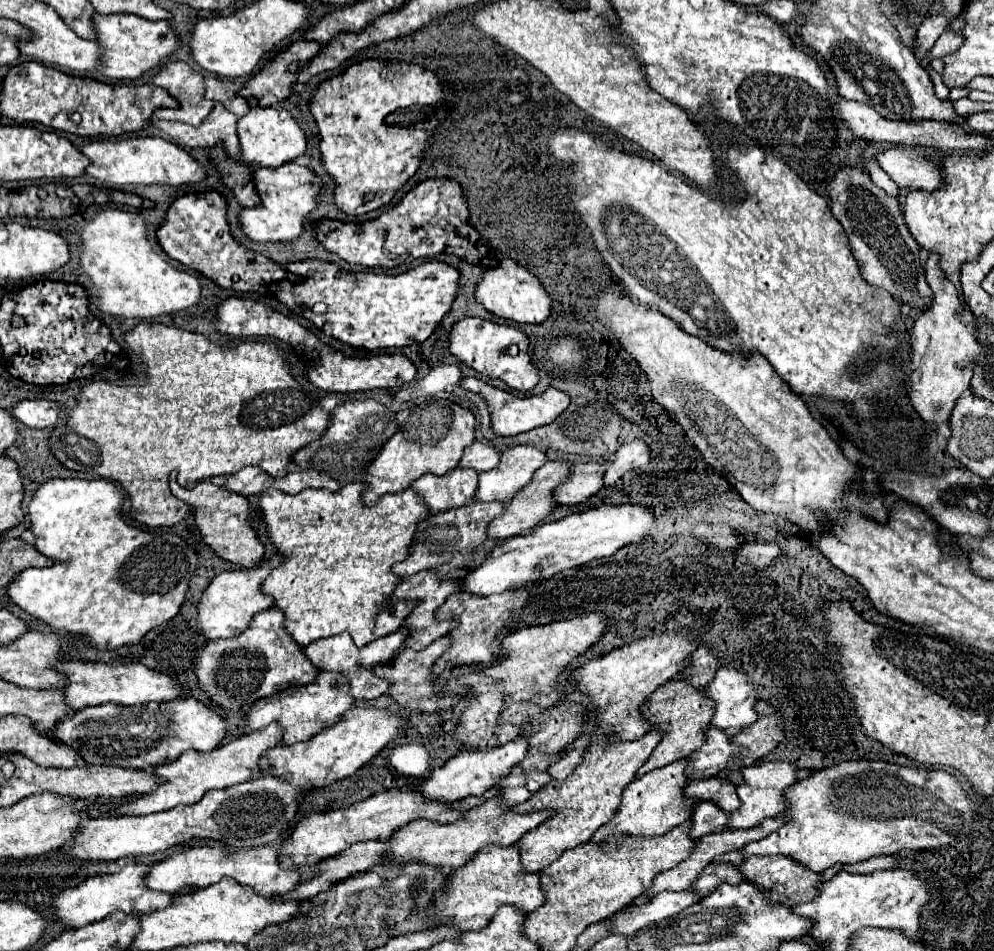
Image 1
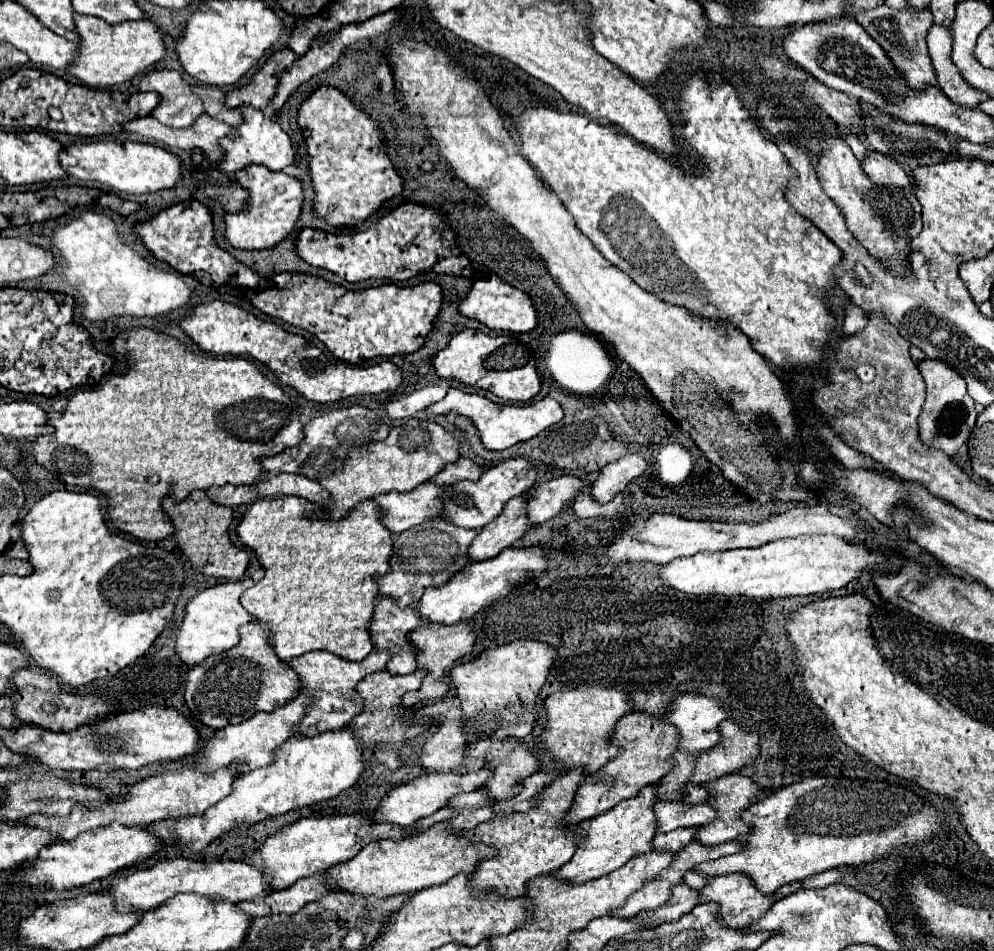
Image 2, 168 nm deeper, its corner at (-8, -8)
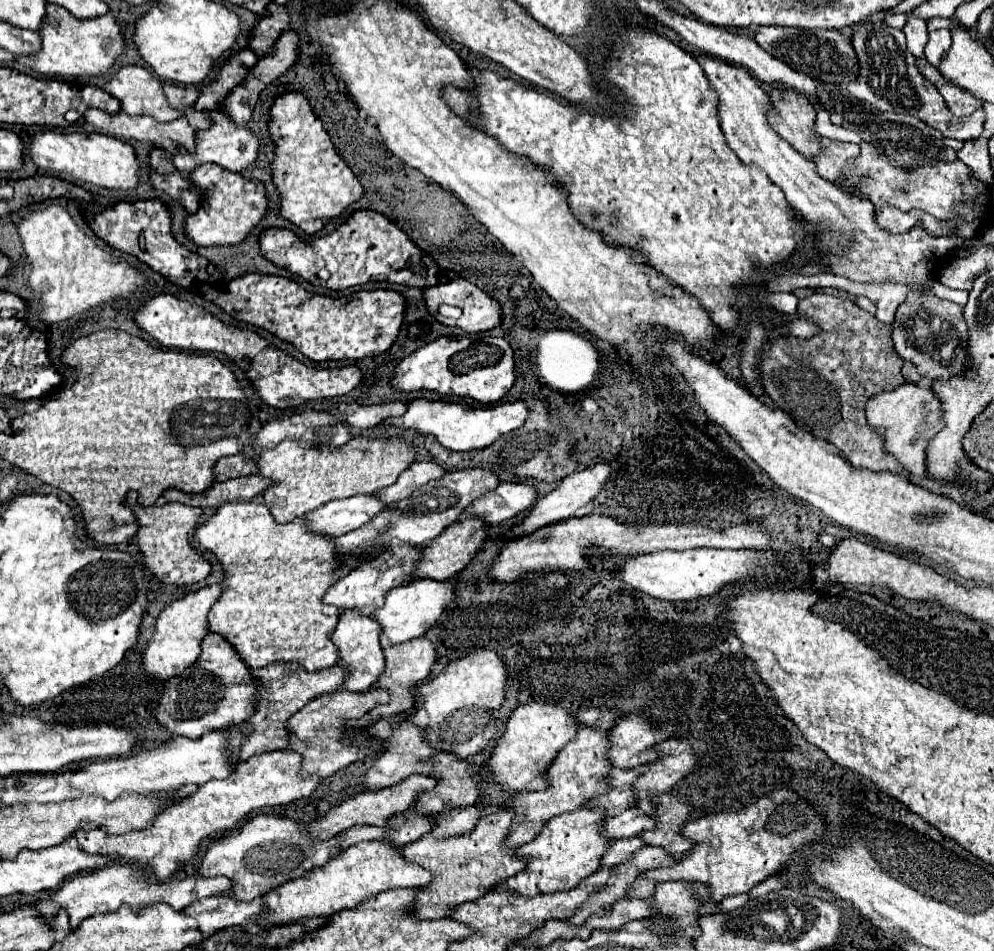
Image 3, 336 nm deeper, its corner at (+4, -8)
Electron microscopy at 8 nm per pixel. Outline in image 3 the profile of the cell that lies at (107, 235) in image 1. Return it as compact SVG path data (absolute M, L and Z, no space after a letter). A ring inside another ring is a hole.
M45 206L25 216L25 220L19 222L19 236L31 262L29 286L41 294L41 320L45 322L63 322L103 302L129 298L149 282L149 278L129 262L115 262L115 256L99 248L61 206Z

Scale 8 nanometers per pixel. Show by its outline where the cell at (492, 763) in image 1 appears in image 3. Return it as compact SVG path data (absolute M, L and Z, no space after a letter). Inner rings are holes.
M411 774L409 778L405 778L403 782L395 784L395 786L387 786L387 788L381 788L381 790L373 790L373 792L363 792L363 794L357 794L355 798L351 800L345 800L341 806L337 808L331 808L331 812L327 812L325 816L321 816L319 820L311 822L307 826L307 832L313 836L313 838L321 838L321 840L327 840L327 838L333 838L345 830L349 830L351 826L357 826L357 824L371 824L371 826L385 826L389 818L405 812L409 806L415 804L415 800L427 792L427 790L433 790L437 786L437 778L431 778L431 776L425 776L425 774Z

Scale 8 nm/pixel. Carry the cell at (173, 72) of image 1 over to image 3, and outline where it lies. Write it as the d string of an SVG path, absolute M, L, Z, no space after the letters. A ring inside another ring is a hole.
M123 66L115 74L115 78L105 84L105 92L113 94L121 102L121 110L127 112L129 116L151 116L157 122L171 122L183 116L181 110L169 106L163 92L163 82L157 76L151 76L151 72L141 66Z

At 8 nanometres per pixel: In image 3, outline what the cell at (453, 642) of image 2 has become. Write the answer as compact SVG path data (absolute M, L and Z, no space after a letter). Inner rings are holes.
M383 634L381 648L387 666L375 686L391 690L391 694L397 694L399 688L415 688L419 682L423 682L429 676L437 656L437 648L425 636L401 644L391 644Z

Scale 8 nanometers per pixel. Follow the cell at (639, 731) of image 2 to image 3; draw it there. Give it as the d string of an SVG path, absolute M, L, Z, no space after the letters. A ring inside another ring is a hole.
M583 726L579 730L577 738L571 740L557 754L555 762L551 764L551 770L549 770L551 786L547 790L539 790L539 792L519 792L517 798L511 798L511 806L515 806L519 816L515 818L515 826L513 826L511 834L507 836L507 846L517 848L517 846L531 842L533 838L537 838L541 834L543 826L551 818L581 810L581 808L585 808L585 804L589 800L593 800L601 794L607 794L611 790L609 770L613 768L613 764L609 760L609 748L611 746L609 746L607 732Z

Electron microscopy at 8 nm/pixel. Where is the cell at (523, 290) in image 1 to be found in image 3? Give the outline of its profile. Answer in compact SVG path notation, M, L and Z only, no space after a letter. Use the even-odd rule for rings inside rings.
M455 278L451 282L445 282L445 284L437 284L437 286L431 286L425 290L425 302L427 302L427 310L431 316L435 316L441 324L447 324L447 326L459 326L463 328L465 332L485 332L485 330L491 330L491 328L497 328L501 324L501 304L487 296L481 288L477 288L475 284L471 284L469 280L465 278ZM441 304L451 304L451 306L459 306L463 310L463 316L459 320L453 320L453 318L447 318L447 316L441 316L439 314L439 306Z

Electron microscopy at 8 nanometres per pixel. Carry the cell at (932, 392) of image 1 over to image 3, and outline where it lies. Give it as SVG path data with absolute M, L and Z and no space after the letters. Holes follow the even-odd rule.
M913 382L901 384L897 390L887 394L879 394L867 402L867 420L871 426L885 426L885 446L907 470L913 478L927 476L927 444L929 440L945 428L941 402L931 388L923 388Z

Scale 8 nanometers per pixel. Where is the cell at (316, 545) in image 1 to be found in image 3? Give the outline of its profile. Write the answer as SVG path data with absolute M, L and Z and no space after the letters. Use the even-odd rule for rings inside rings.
M229 502L195 532L195 540L211 550L227 572L225 590L211 608L211 632L219 632L231 640L249 668L263 668L281 660L315 672L337 664L337 650L331 642L331 634L339 622L341 610L323 602L327 590L337 582L337 570L341 566L339 556L333 552L335 538L311 534L303 518L279 524L265 504Z

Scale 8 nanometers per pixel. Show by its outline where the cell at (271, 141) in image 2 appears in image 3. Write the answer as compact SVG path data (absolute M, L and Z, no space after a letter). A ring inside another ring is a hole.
M205 112L215 124L209 130L199 130L197 132L197 148L195 154L187 154L187 152L179 152L177 156L173 156L173 164L177 166L177 170L181 172L193 172L197 166L207 164L207 162L215 162L231 172L243 172L247 168L251 168L257 162L259 156L259 136L255 132L251 132L245 126L239 126L235 122L231 122L231 118L225 112Z

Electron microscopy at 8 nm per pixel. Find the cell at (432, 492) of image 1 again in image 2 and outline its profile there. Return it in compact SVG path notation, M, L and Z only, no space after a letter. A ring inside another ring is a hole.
M429 482L419 484L409 492L391 492L371 498L381 510L381 522L393 534L401 534L411 526L423 524L443 508L443 488Z

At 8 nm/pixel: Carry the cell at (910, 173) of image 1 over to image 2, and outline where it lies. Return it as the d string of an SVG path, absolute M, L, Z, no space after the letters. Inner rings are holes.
M869 148L865 150L865 160L861 162L861 166L867 178L871 178L871 182L879 186L905 188L911 184L911 178L905 174L905 170L897 162L893 162L891 158L885 158L883 154L875 150L869 150Z

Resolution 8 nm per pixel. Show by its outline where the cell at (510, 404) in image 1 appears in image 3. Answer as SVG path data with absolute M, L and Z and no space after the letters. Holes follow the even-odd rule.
M417 398L409 404L409 410L399 418L389 418L385 424L395 424L405 430L419 430L423 434L433 434L445 448L455 452L471 452L491 446L503 434L517 430L525 424L529 406L523 400L511 404L499 404L493 408L471 408L465 402L443 402Z

